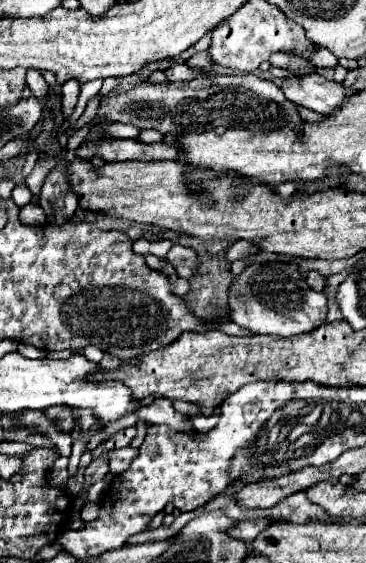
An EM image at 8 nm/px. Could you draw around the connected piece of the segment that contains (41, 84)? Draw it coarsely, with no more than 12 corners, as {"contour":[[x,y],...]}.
{"contour":[[28,70],[30,90],[44,102],[48,84],[40,70]]}

